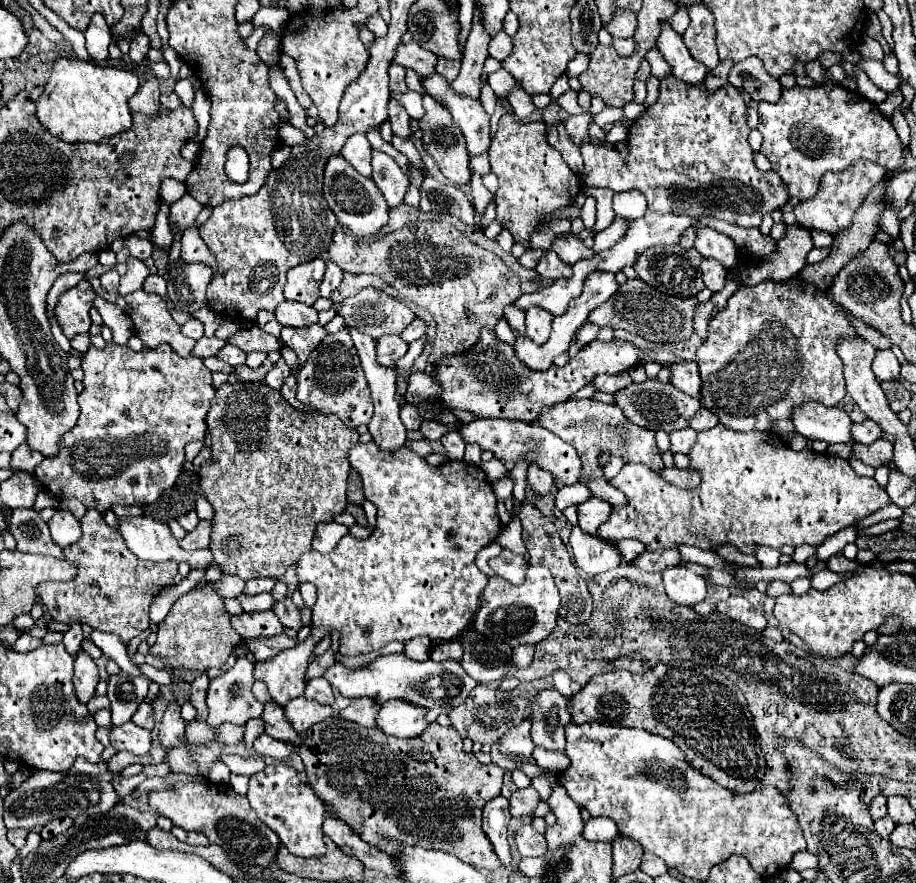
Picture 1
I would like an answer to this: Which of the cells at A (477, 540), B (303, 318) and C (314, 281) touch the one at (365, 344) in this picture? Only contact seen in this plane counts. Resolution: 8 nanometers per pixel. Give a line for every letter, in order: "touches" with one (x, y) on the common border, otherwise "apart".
A: touches (386, 451)
B: apart
C: apart

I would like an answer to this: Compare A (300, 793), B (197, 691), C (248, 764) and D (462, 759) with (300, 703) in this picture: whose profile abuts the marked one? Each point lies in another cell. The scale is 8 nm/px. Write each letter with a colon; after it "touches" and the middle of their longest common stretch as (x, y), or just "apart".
A: apart
B: apart
C: apart
D: touches (318, 723)

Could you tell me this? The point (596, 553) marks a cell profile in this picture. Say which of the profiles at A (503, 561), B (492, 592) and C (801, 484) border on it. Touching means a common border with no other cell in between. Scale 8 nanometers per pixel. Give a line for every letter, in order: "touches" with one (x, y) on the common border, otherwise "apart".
A: apart
B: apart
C: touches (603, 538)

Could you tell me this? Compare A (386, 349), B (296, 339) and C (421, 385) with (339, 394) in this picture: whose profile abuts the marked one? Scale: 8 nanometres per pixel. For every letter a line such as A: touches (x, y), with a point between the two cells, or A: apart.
A: apart
B: touches (314, 349)
C: apart

